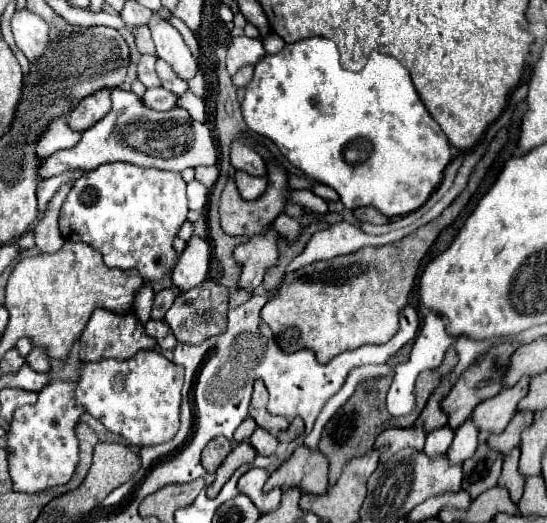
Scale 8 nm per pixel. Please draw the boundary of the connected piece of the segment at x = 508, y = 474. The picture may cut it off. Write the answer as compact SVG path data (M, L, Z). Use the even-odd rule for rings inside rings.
M515 447L513 451L509 451L505 455L505 463L503 463L503 471L499 477L499 487L509 489L511 499L517 503L523 495L523 487L525 487L525 477L519 473L519 447Z

